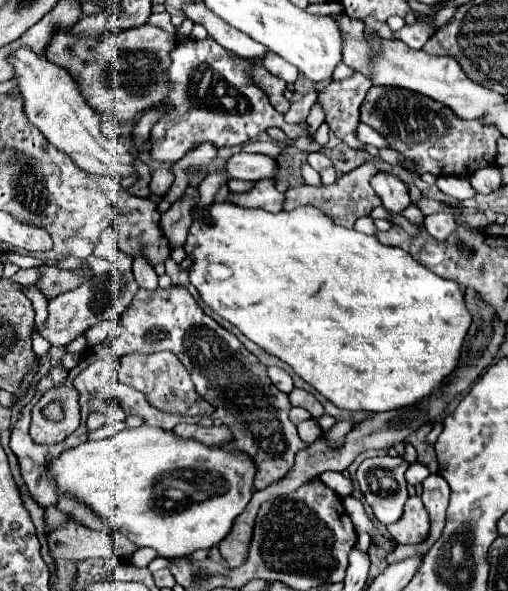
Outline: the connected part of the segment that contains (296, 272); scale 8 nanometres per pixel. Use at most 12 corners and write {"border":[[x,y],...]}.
{"border":[[210,205],[208,307],[346,411],[428,399],[456,281],[316,207]]}

